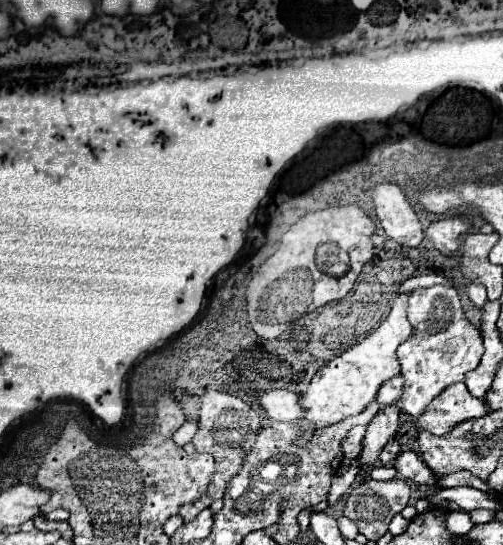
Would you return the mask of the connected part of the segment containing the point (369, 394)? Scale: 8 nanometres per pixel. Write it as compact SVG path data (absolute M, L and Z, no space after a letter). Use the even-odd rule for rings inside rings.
M398 293L394 297L390 315L386 317L386 321L382 321L378 329L368 333L364 341L360 341L358 345L350 347L348 351L344 351L342 355L334 357L330 363L320 367L320 371L314 375L306 393L302 393L300 397L300 405L306 409L306 417L300 421L300 425L306 429L304 437L298 439L300 445L304 445L310 439L308 433L312 433L316 427L324 427L328 423L336 423L340 419L346 419L350 415L358 415L360 411L364 411L372 401L376 401L376 395L382 383L400 375L400 363L396 357L396 349L414 331L406 319L408 295L410 293Z

